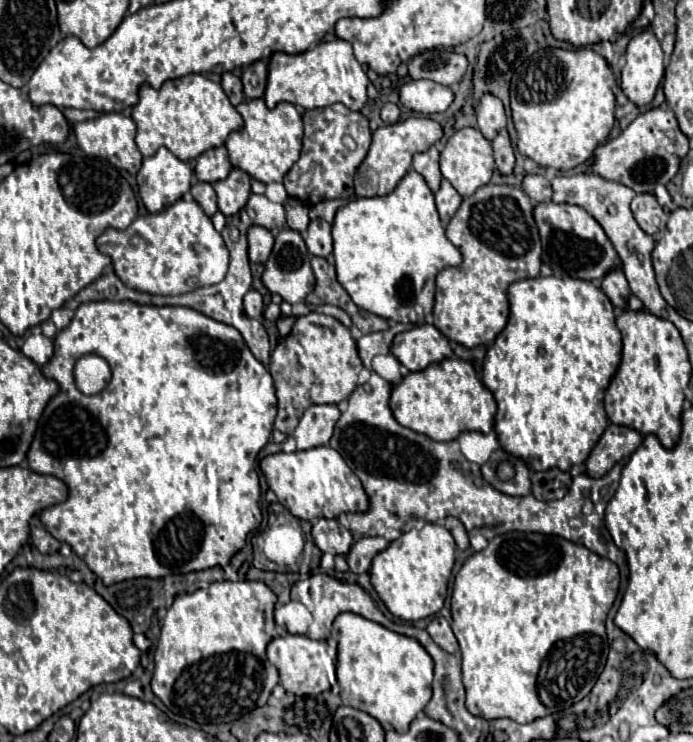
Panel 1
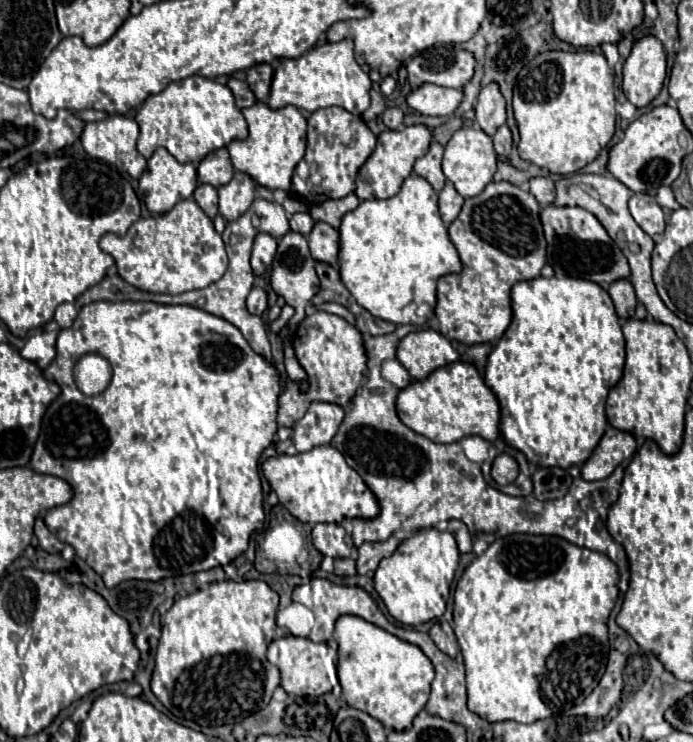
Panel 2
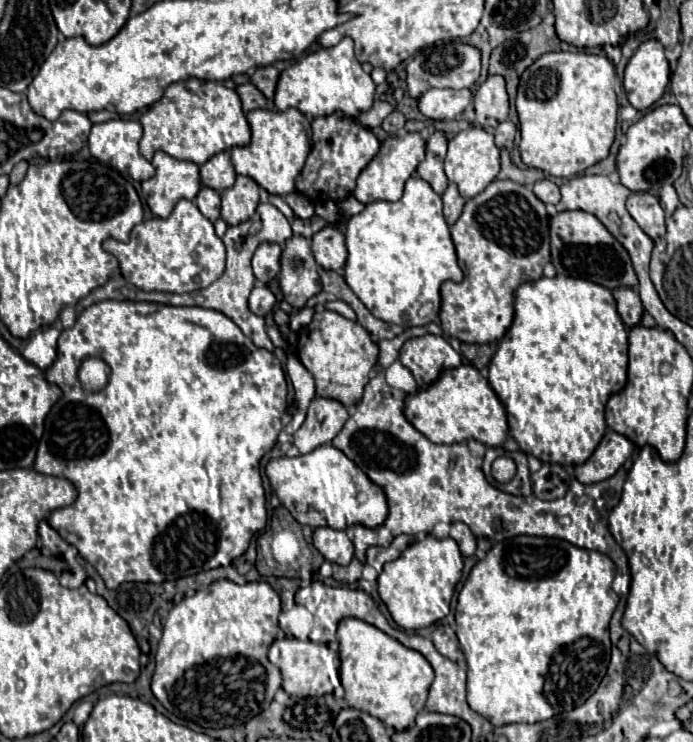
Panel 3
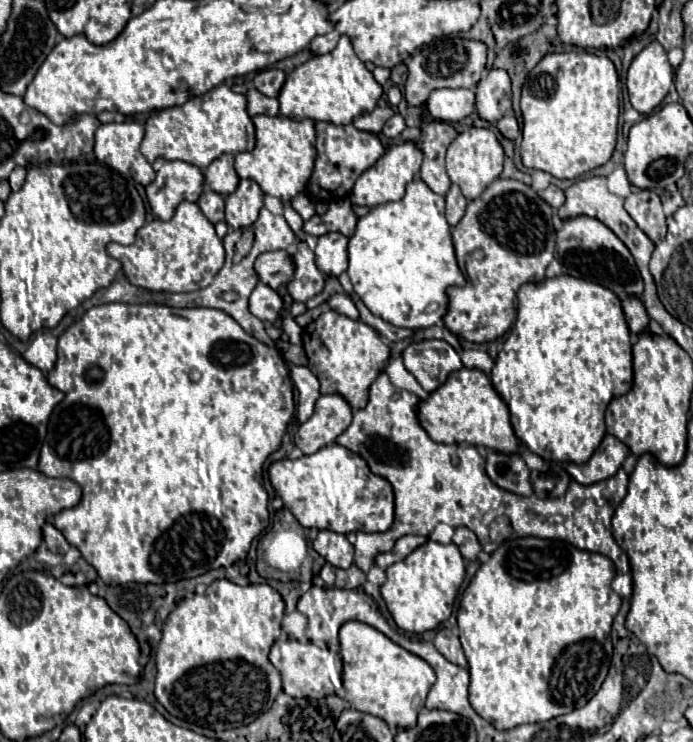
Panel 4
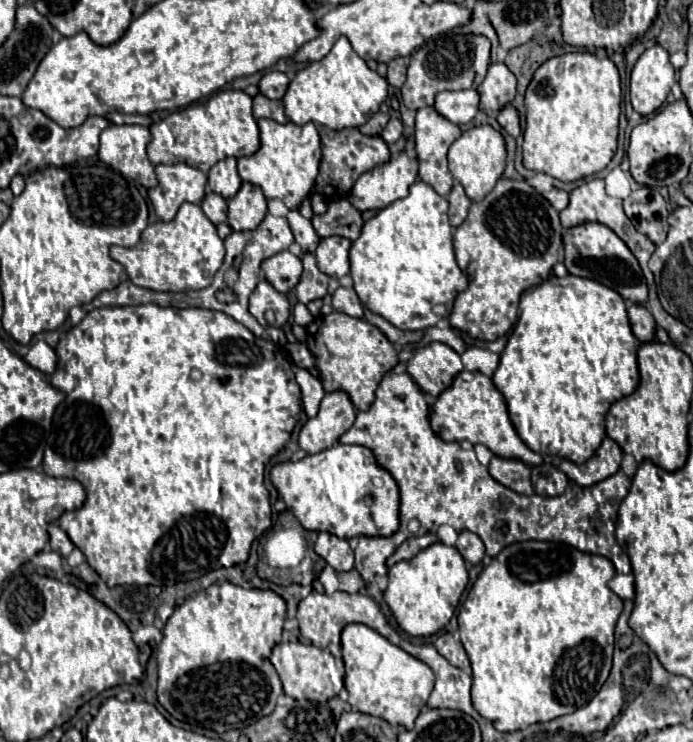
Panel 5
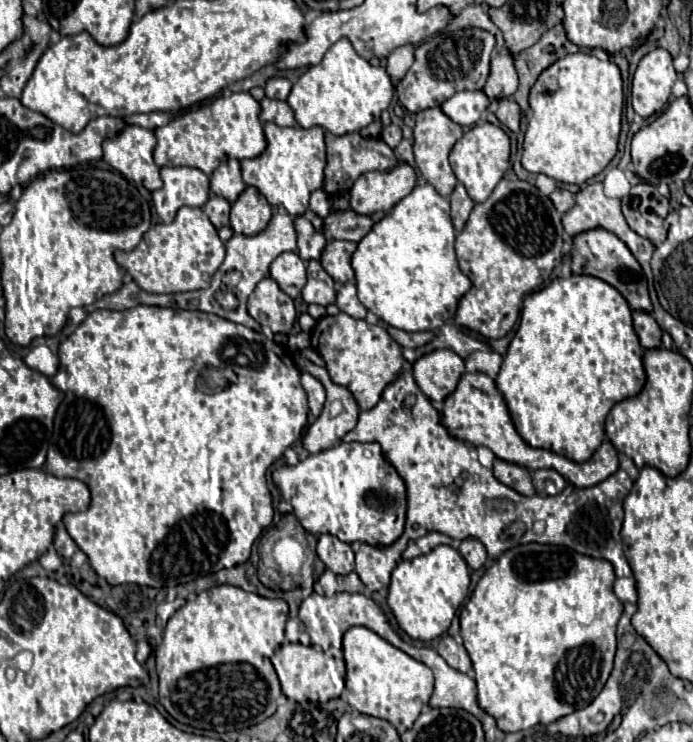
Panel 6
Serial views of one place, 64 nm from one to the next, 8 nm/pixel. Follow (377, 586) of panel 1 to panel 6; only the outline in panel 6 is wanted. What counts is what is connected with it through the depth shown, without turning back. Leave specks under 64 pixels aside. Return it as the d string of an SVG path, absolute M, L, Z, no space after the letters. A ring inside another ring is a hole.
M438 546L430 554L402 560L392 572L388 588L388 606L398 620L398 626L414 640L428 642L442 636L462 606L470 586L470 572L460 552L452 546Z

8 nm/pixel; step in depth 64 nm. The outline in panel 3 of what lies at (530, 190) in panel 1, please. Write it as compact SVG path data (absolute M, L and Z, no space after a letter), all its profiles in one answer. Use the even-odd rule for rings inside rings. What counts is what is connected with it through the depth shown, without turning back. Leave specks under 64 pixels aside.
M538 180L534 184L534 194L548 206L556 206L560 202L560 188L550 180Z

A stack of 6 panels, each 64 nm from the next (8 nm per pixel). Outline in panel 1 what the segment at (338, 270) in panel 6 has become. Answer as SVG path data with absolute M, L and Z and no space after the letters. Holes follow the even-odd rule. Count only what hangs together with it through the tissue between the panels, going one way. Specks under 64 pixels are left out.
M312 220L306 230L306 246L314 256L332 256L332 226L326 220Z

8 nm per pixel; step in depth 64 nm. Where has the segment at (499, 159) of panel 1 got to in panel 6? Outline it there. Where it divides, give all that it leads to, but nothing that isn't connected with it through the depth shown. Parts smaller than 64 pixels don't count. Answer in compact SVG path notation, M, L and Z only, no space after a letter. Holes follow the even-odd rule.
M500 98L498 100L498 110L496 116L498 120L508 126L512 132L518 132L518 124L520 124L520 106L514 98Z

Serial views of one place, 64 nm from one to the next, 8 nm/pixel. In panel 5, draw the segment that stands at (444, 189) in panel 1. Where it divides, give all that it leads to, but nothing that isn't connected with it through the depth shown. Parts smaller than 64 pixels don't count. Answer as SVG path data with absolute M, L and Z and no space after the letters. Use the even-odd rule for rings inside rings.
M454 184L454 188L448 194L448 202L450 202L450 210L448 210L450 224L454 228L458 228L466 220L472 202L470 202L470 198L466 196L466 192L464 192L464 188L460 184Z

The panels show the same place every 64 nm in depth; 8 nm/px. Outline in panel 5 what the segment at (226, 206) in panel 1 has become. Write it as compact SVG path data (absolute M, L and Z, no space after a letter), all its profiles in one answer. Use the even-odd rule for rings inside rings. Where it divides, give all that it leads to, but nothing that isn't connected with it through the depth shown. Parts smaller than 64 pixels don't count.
M242 184L238 194L228 200L228 224L234 232L254 230L268 214L268 202L258 186Z

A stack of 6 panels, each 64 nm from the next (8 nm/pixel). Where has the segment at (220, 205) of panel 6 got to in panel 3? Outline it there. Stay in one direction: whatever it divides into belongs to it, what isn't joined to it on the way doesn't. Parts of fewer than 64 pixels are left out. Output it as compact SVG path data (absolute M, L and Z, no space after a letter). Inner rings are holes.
M202 188L196 196L196 206L210 222L216 222L220 218L220 194L216 190Z

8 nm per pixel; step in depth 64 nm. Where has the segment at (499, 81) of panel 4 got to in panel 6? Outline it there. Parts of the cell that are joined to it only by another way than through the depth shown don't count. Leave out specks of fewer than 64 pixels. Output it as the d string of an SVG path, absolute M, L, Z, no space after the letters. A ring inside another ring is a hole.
M494 52L492 54L492 66L490 66L490 78L484 86L484 92L496 102L500 98L510 98L518 88L518 74L514 68L514 54L506 52Z

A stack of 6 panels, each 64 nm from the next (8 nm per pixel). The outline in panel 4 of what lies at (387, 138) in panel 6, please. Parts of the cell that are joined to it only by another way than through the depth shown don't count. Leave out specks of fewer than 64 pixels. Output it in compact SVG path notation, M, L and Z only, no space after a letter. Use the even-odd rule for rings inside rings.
M394 114L386 124L384 124L384 130L382 130L382 134L386 136L386 138L390 138L390 140L394 140L394 138L398 138L400 136L400 132L406 128L406 124L404 124L404 118L400 116L400 114Z

